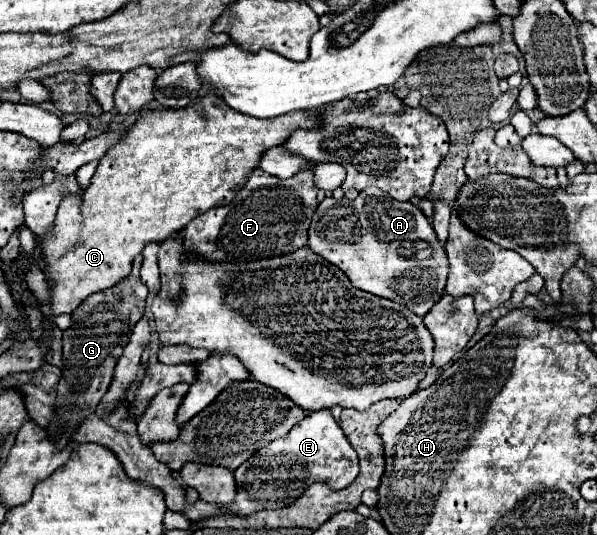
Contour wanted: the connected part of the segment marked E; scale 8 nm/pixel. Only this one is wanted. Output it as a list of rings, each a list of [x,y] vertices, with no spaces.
[[[328,409],[310,413],[300,425],[294,425],[286,437],[274,439],[248,463],[236,469],[236,499],[232,505],[220,505],[234,515],[252,515],[262,509],[282,509],[292,505],[314,481],[328,481],[332,489],[350,485],[358,475],[358,455],[344,437],[340,425]]]

